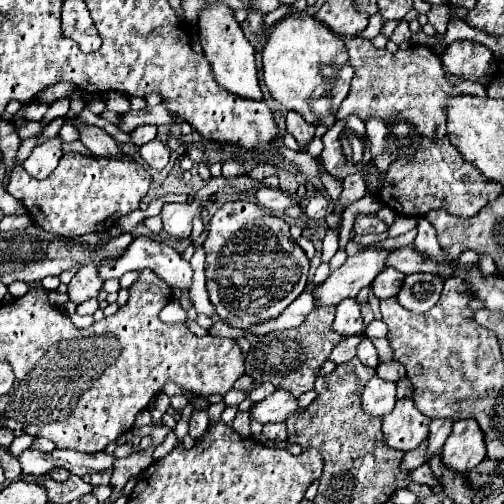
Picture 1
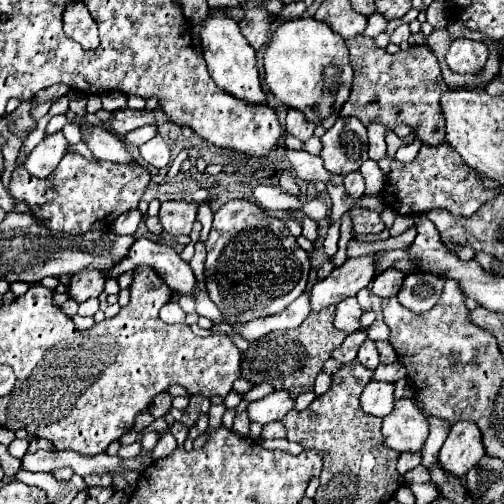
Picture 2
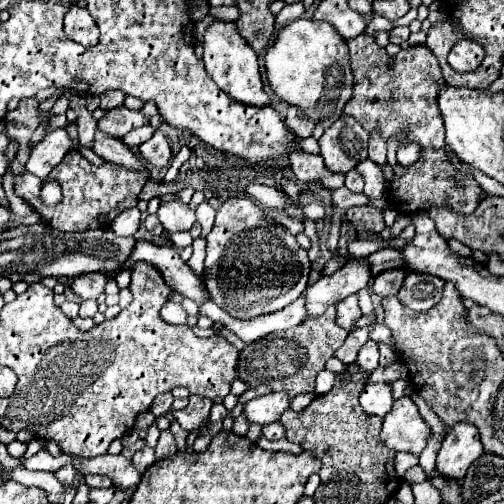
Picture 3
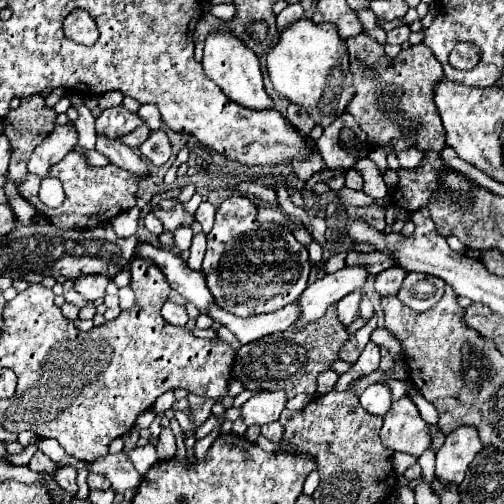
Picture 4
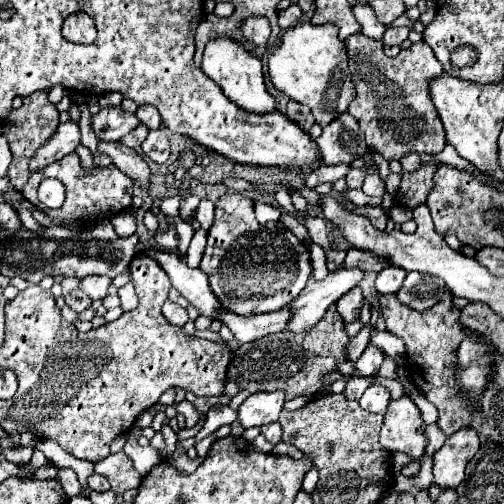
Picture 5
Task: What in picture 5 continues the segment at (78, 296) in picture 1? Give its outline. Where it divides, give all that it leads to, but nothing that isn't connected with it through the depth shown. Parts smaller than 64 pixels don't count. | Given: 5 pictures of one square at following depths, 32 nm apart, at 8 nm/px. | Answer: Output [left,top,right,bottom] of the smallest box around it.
[80,276,112,300]

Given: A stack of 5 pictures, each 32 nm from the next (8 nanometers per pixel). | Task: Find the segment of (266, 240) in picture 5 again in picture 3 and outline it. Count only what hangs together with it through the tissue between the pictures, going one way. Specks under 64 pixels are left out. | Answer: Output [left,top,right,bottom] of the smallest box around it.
[204,198,308,320]

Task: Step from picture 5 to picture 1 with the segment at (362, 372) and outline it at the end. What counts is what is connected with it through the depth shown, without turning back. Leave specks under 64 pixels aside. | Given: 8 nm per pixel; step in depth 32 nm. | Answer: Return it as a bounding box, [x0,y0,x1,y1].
[356,338,378,368]

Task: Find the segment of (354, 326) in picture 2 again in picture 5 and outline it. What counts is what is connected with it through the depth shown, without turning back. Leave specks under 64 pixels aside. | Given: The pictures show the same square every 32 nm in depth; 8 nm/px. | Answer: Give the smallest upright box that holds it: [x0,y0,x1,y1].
[336,288,364,324]

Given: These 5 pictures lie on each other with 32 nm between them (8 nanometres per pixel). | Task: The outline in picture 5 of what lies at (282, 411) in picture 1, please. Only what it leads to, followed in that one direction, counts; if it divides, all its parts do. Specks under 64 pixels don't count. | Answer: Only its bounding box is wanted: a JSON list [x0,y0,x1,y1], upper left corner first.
[238,392,284,428]

